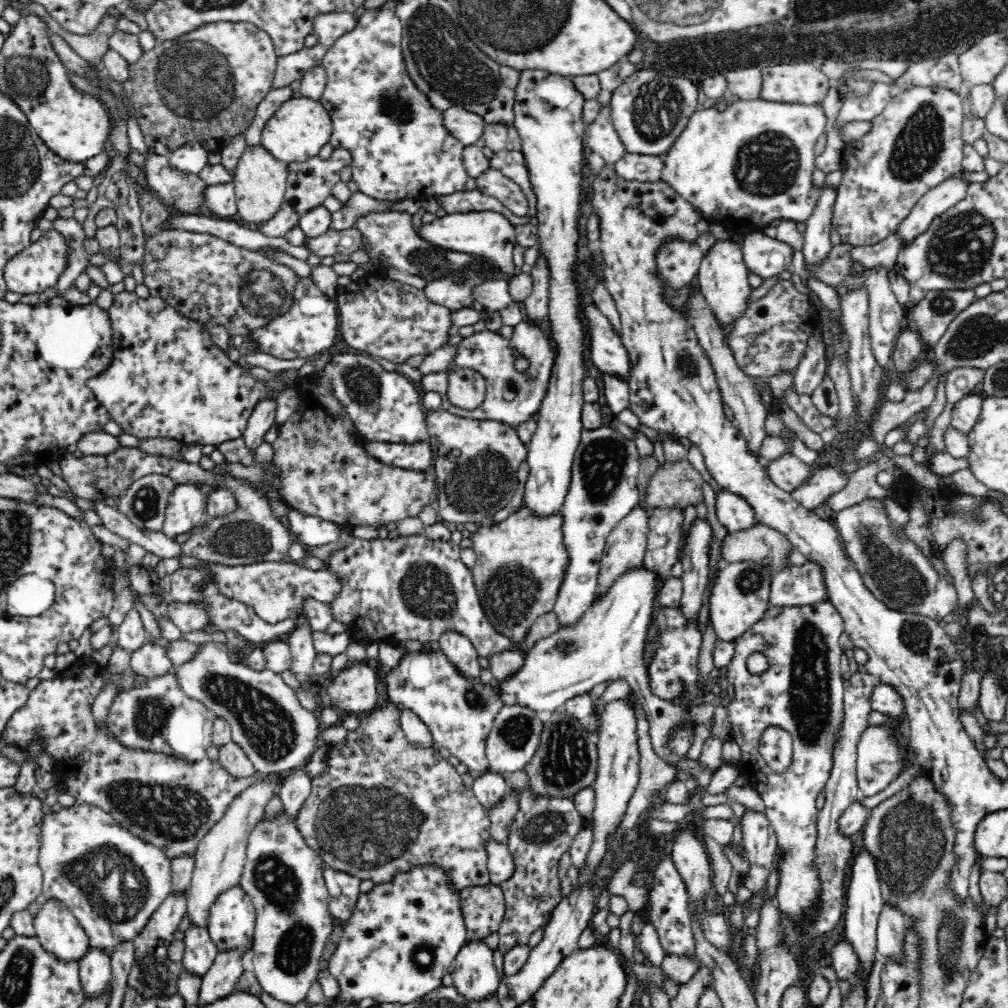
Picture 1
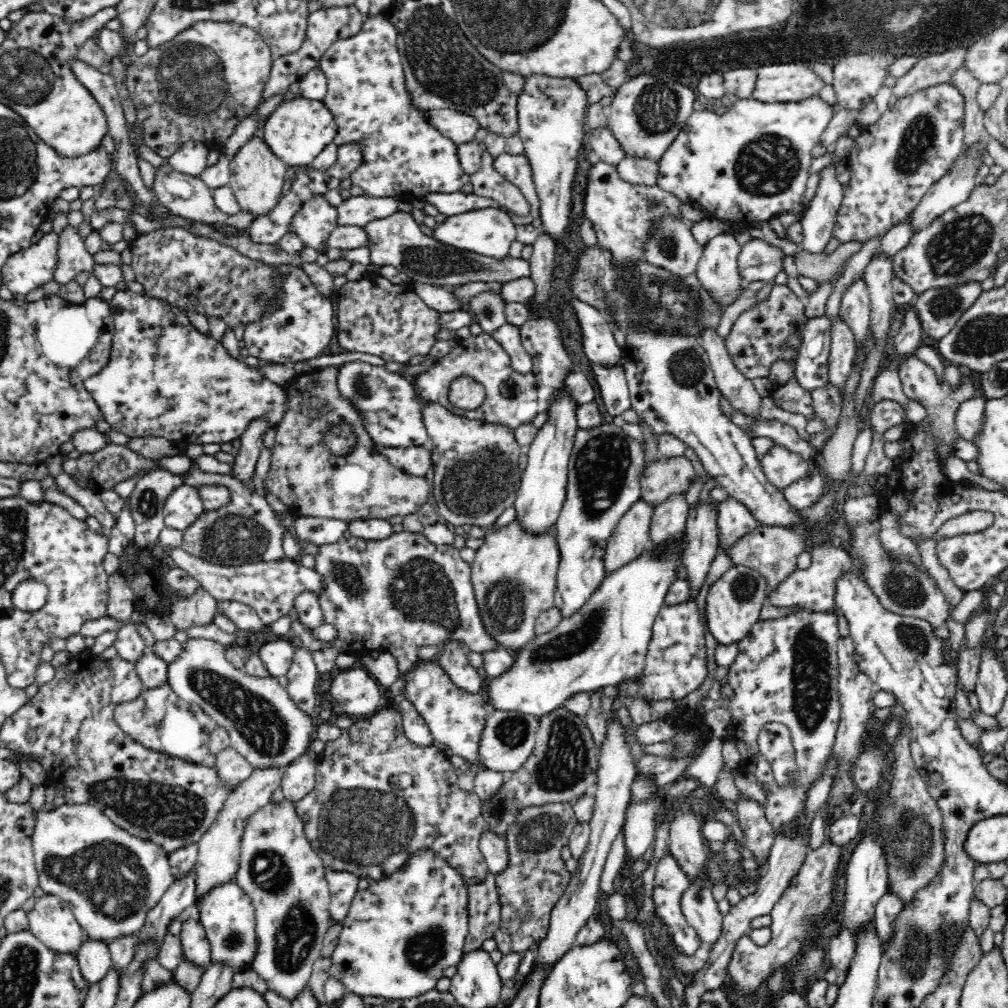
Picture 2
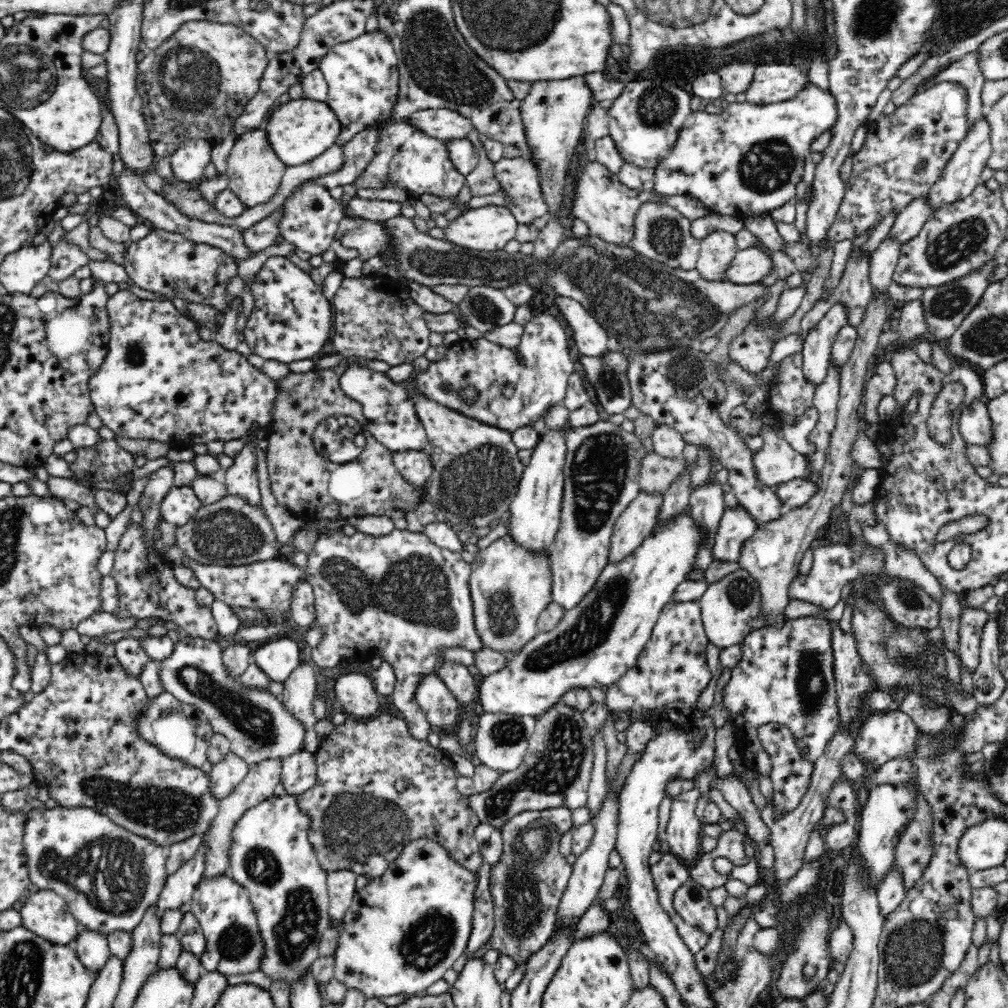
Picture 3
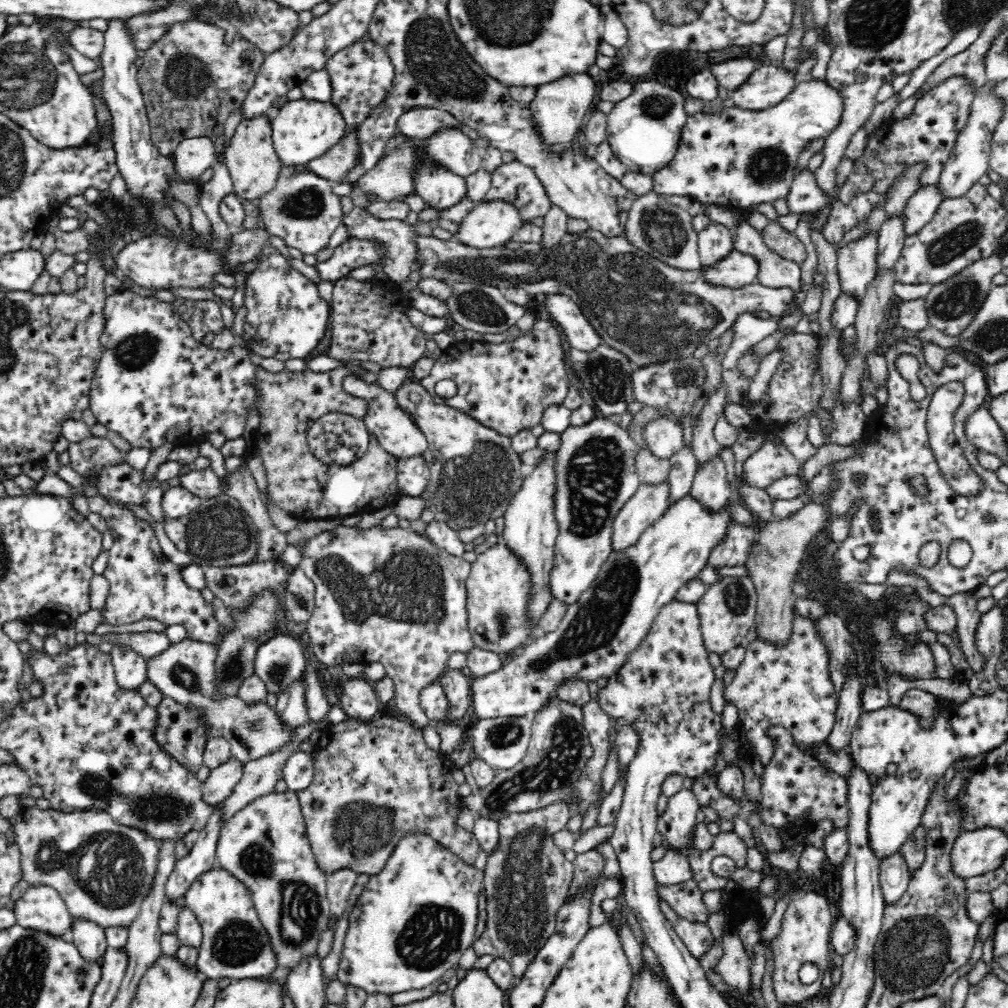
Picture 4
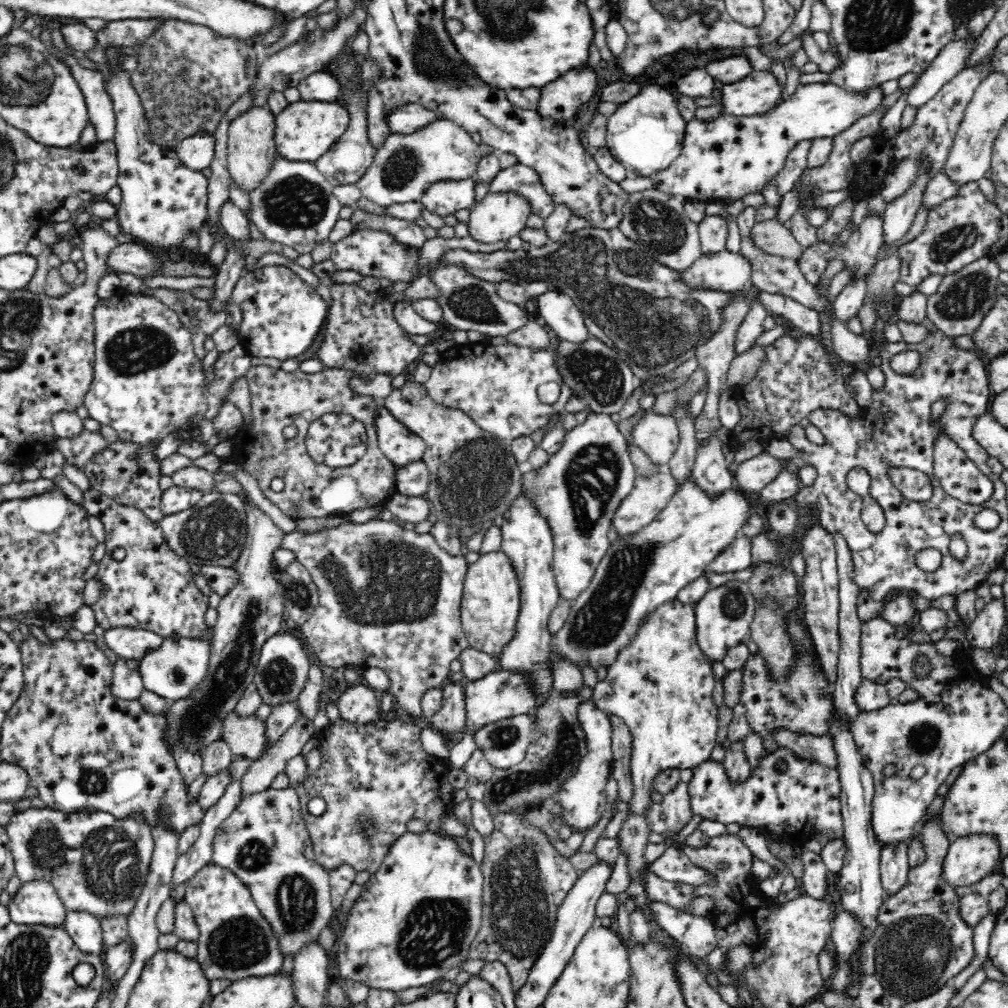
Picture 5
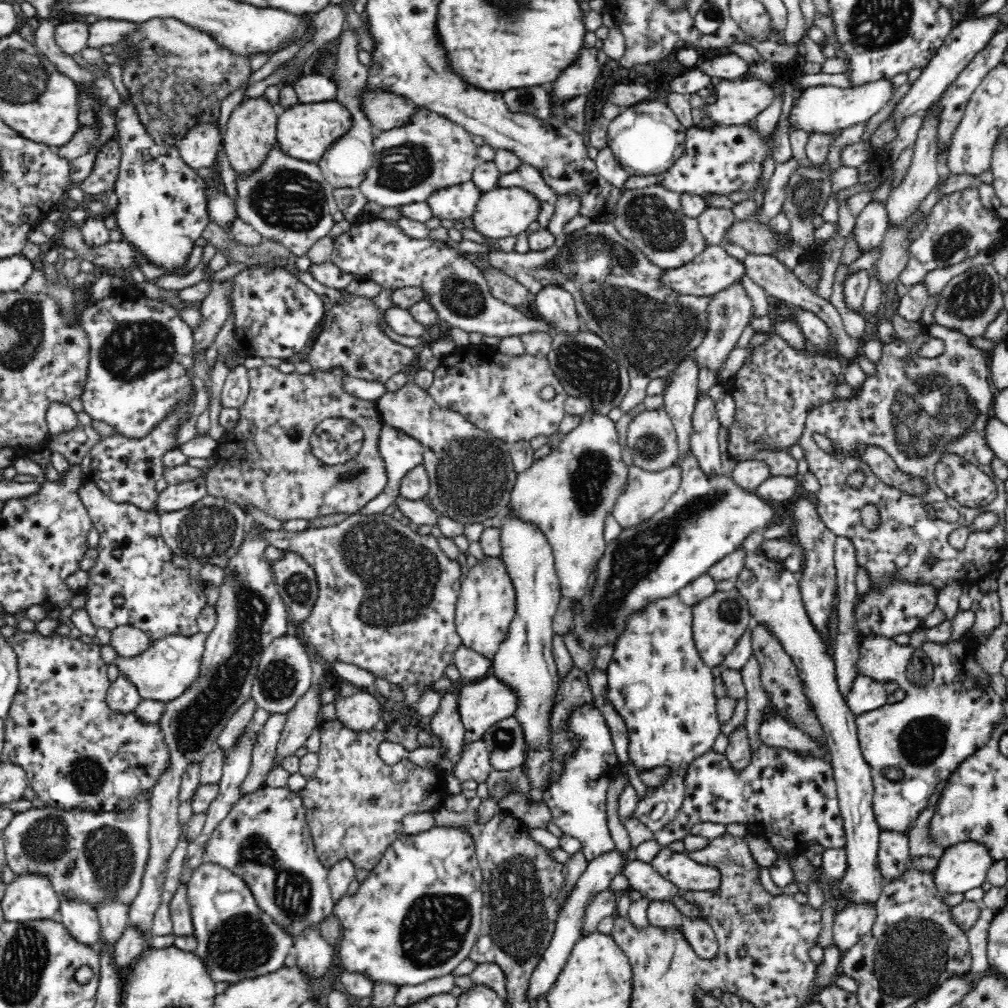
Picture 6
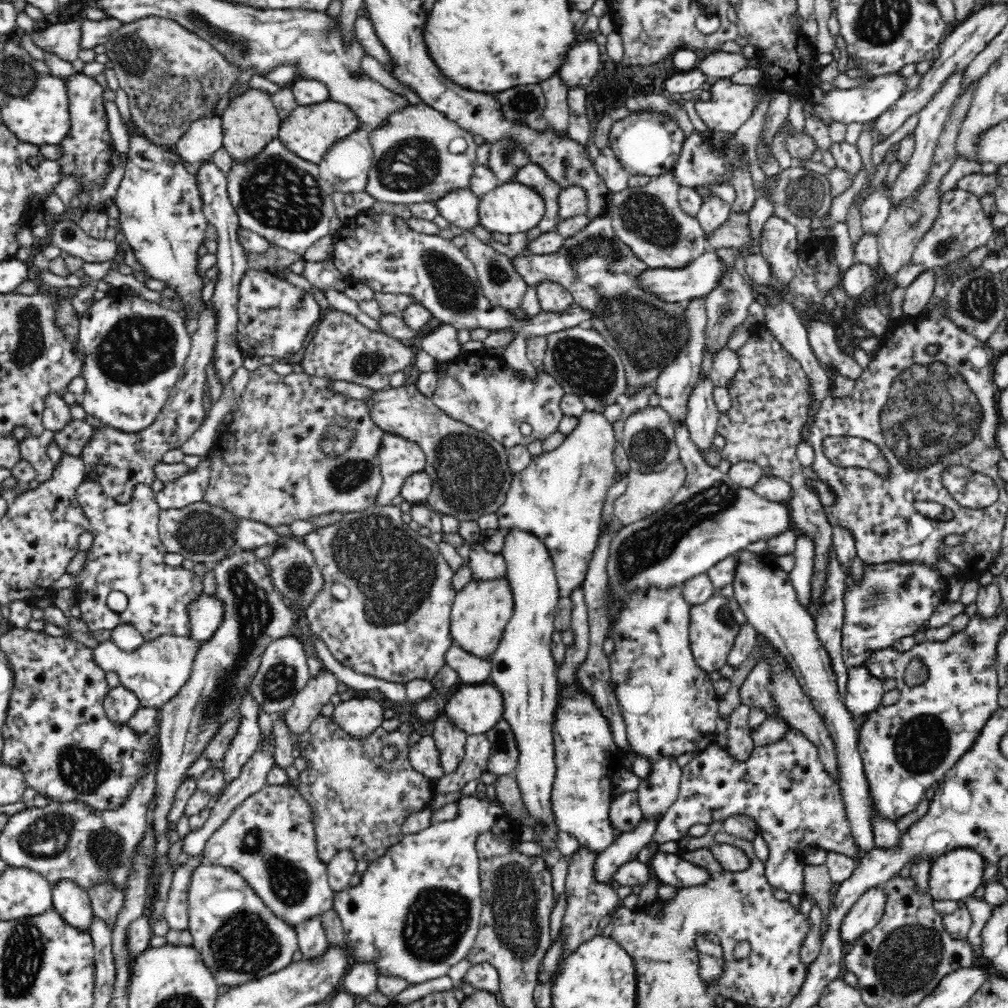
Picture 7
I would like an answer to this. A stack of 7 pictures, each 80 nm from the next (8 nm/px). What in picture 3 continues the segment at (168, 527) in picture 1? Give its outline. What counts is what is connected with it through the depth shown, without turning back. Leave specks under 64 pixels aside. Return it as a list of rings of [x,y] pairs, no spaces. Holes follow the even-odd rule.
[[[188,486],[173,487],[166,497],[162,498],[160,512],[164,521],[174,526],[182,526],[202,505],[203,502]]]

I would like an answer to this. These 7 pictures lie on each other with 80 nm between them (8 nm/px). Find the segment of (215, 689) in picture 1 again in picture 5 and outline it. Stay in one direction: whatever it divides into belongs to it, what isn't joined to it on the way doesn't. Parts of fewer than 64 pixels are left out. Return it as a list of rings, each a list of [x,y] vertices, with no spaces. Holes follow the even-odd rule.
[[[170,636],[163,638],[162,644],[146,652],[138,661],[138,675],[146,692],[165,698],[168,702],[178,701],[191,696],[206,677],[210,660],[210,644],[206,637],[186,638]],[[232,711],[224,721],[221,738],[228,743],[228,746],[236,757],[245,756],[255,761],[262,753],[262,750],[264,750],[264,740],[266,740],[264,724],[265,721],[260,721],[256,715],[242,719],[242,717],[238,717],[238,715]]]

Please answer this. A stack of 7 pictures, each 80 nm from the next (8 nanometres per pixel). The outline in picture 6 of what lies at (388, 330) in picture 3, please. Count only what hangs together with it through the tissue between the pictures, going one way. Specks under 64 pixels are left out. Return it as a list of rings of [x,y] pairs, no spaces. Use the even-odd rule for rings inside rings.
[[[345,292],[343,293],[345,301],[342,304],[334,305],[325,312],[325,316],[322,318],[322,330],[320,330],[311,346],[306,362],[309,363],[312,371],[332,371],[338,369],[342,370],[346,377],[378,381],[378,383],[384,385],[390,376],[402,372],[406,366],[410,366],[414,362],[414,358],[416,358],[414,347],[408,347],[395,342],[378,329],[376,322],[383,322],[384,317],[382,311],[376,311],[372,299],[352,297]]]

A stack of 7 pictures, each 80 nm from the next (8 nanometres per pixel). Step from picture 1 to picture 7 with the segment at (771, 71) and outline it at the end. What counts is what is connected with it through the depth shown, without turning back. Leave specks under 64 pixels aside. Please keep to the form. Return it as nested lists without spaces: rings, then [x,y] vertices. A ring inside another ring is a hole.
[[[713,80],[710,98],[695,101],[695,111],[710,132],[735,133],[754,110],[755,87]]]

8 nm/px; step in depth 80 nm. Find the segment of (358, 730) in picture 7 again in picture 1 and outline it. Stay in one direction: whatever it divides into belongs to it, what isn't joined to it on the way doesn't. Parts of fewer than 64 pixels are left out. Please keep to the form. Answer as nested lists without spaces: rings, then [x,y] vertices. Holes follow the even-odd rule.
[[[351,663],[348,667],[340,671],[330,686],[328,686],[329,703],[336,705],[338,710],[344,714],[357,712],[361,715],[369,714],[371,710],[376,708],[378,702],[378,684],[377,670],[372,663]]]

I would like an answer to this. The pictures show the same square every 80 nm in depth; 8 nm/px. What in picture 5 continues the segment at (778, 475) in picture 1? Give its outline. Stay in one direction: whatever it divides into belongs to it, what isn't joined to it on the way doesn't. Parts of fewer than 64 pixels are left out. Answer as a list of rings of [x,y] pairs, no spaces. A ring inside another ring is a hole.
[[[765,450],[740,465],[734,466],[732,473],[740,490],[756,495],[781,473],[780,466],[776,456],[770,456]]]

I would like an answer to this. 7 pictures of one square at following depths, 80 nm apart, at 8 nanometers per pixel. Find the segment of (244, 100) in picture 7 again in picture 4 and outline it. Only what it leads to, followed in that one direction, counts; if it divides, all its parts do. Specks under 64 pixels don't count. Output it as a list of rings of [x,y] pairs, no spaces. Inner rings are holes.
[[[265,115],[244,118],[237,125],[225,150],[225,163],[234,183],[234,194],[238,197],[256,201],[256,198],[274,188],[280,159],[275,151],[272,138],[271,122]]]

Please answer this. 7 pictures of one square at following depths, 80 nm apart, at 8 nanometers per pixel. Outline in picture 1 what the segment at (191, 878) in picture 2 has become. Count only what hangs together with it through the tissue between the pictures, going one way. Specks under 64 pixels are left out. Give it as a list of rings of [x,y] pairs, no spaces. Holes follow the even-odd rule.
[[[188,891],[182,893],[173,892],[164,900],[163,904],[158,906],[158,909],[151,915],[149,922],[143,929],[141,934],[138,934],[133,942],[136,945],[136,961],[132,966],[131,972],[129,973],[129,979],[127,984],[132,988],[138,990],[138,996],[141,998],[150,998],[150,996],[166,996],[166,994],[179,994],[179,990],[176,986],[176,980],[179,975],[185,970],[182,963],[175,964],[167,958],[168,945],[174,939],[174,933],[178,929],[178,924],[182,920],[182,917],[186,915],[188,910]]]

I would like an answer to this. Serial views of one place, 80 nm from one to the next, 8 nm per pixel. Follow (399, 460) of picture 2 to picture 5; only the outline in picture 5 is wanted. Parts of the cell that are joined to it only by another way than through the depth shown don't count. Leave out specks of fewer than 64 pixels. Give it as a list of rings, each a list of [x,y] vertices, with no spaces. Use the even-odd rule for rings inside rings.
[[[420,460],[404,470],[395,472],[394,487],[398,494],[410,496],[412,498],[424,497],[429,488],[429,469],[427,465]]]

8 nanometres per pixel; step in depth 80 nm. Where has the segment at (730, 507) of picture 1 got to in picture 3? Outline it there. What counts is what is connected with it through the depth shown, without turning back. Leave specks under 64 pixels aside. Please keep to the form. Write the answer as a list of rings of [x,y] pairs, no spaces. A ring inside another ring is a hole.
[[[742,506],[737,511],[726,509],[714,539],[712,553],[715,561],[738,562],[742,546],[759,526]]]

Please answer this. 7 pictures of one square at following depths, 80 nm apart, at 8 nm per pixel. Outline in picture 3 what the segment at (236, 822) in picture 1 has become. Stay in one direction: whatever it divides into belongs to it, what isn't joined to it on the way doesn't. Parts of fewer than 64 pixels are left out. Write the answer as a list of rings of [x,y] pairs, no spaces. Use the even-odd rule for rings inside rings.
[[[268,758],[249,764],[248,774],[244,776],[242,782],[239,782],[228,796],[219,800],[218,814],[211,822],[211,827],[207,830],[207,846],[209,846],[209,849],[206,853],[203,878],[212,878],[212,876],[218,876],[218,874],[230,875],[230,863],[228,863],[228,855],[226,854],[228,854],[228,842],[230,842],[234,825],[246,810],[250,810],[258,802],[262,802],[262,800],[274,795],[275,788],[281,784],[282,765],[282,758]]]

